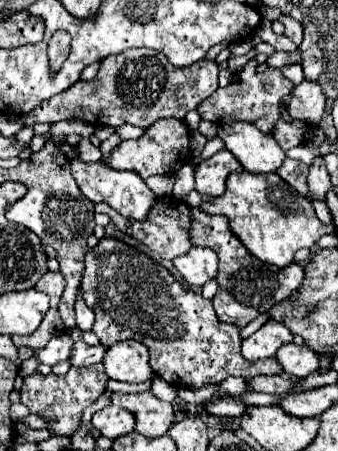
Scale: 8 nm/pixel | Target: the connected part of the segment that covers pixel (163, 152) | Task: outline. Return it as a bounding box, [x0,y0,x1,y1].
[107,119,189,179]

